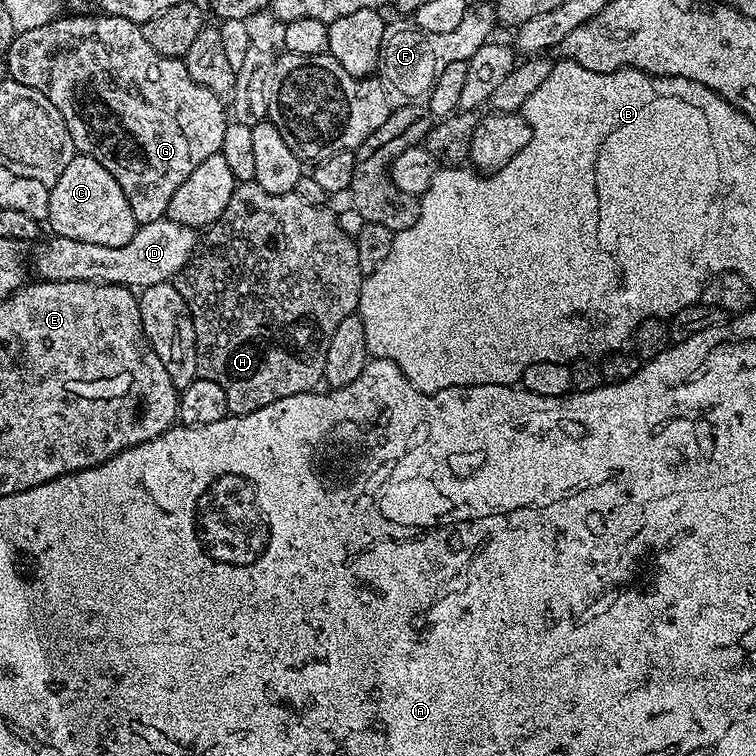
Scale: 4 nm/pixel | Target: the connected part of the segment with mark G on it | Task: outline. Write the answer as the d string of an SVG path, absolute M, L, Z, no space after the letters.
M107 14L64 15L57 15L55 20L46 22L46 26L34 26L34 30L16 33L6 53L7 75L11 79L22 82L22 86L30 86L34 90L46 94L46 98L50 98L50 102L54 102L54 106L58 106L58 114L62 114L62 118L66 122L66 130L70 130L70 138L74 142L77 153L102 162L102 166L106 166L106 170L110 170L110 174L114 174L114 182L118 182L118 186L122 186L122 194L126 194L126 202L130 202L130 210L134 210L137 225L165 219L168 215L170 198L174 196L174 190L178 190L178 186L182 186L182 182L186 182L186 178L190 178L190 174L201 162L206 162L206 158L219 153L222 138L226 134L226 126L230 122L225 101L210 94L210 90L206 90L206 86L198 86L198 82L194 82L194 78L190 78L190 70L186 70L183 59L158 54L158 50L154 50L154 46L150 46L150 42L146 42L143 27L132 20Z

